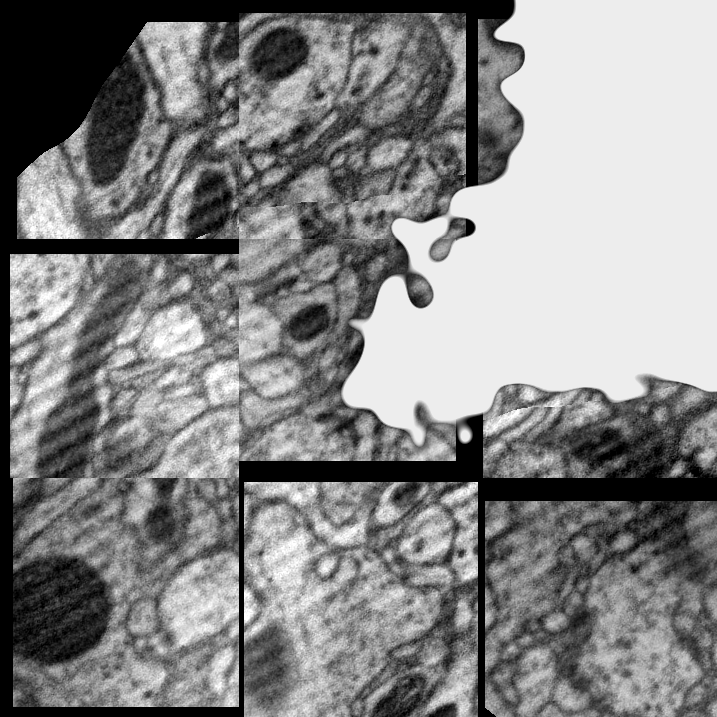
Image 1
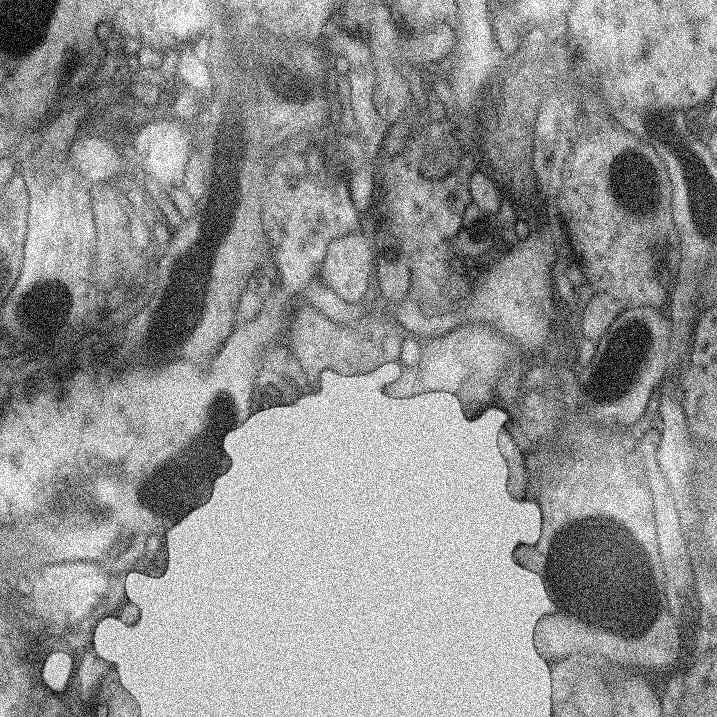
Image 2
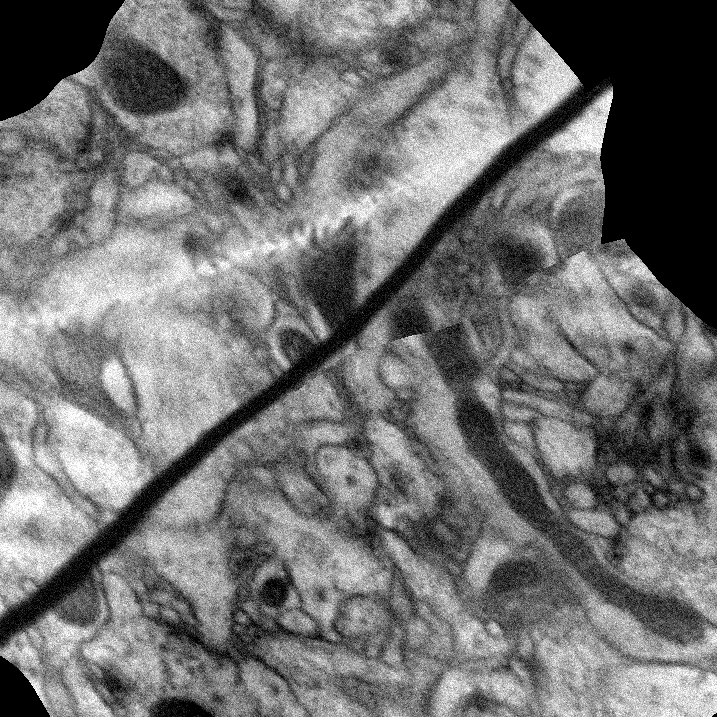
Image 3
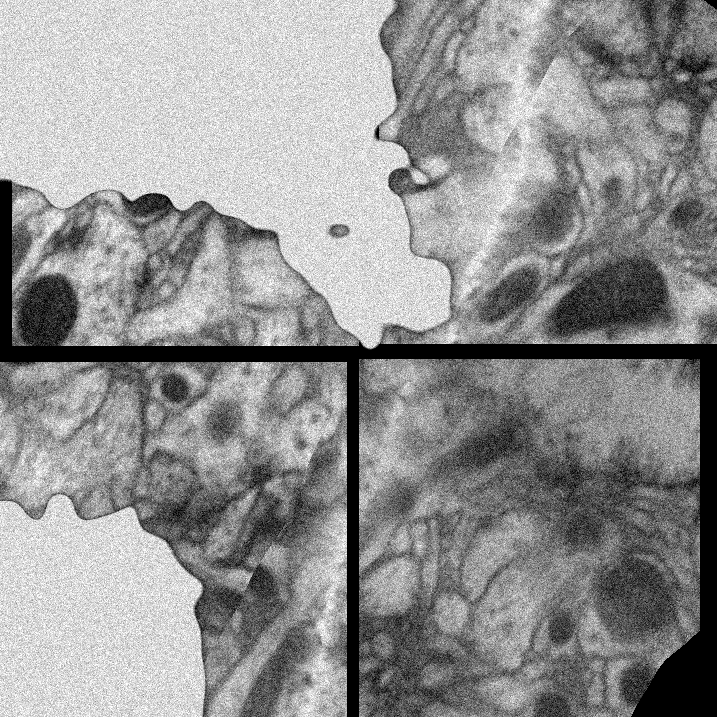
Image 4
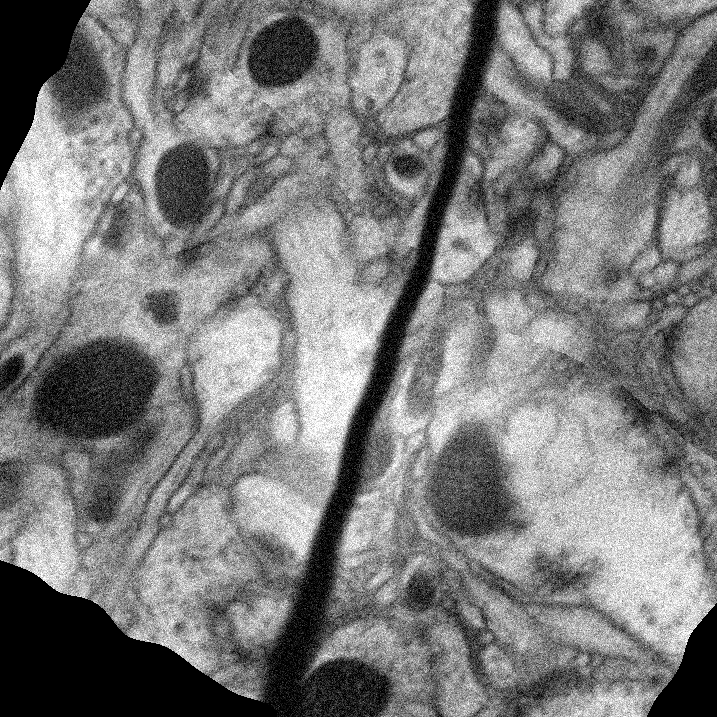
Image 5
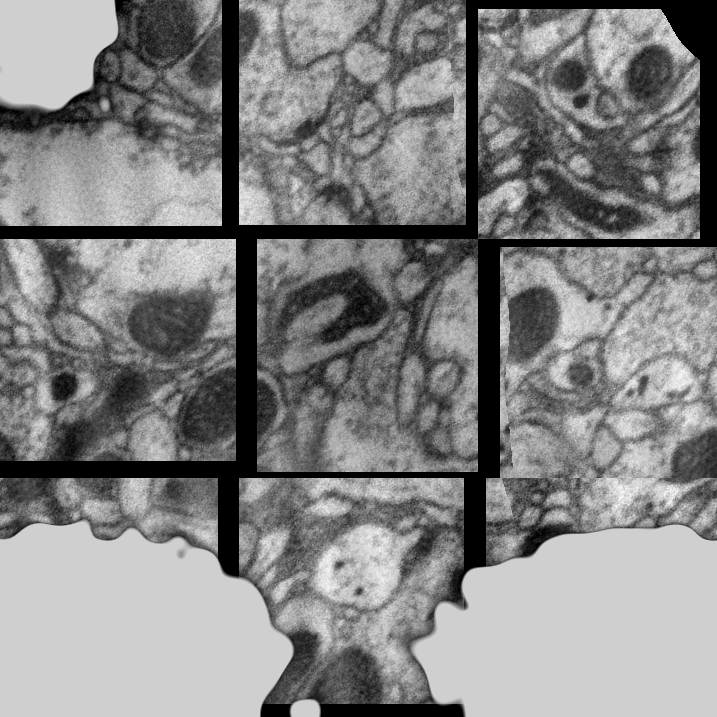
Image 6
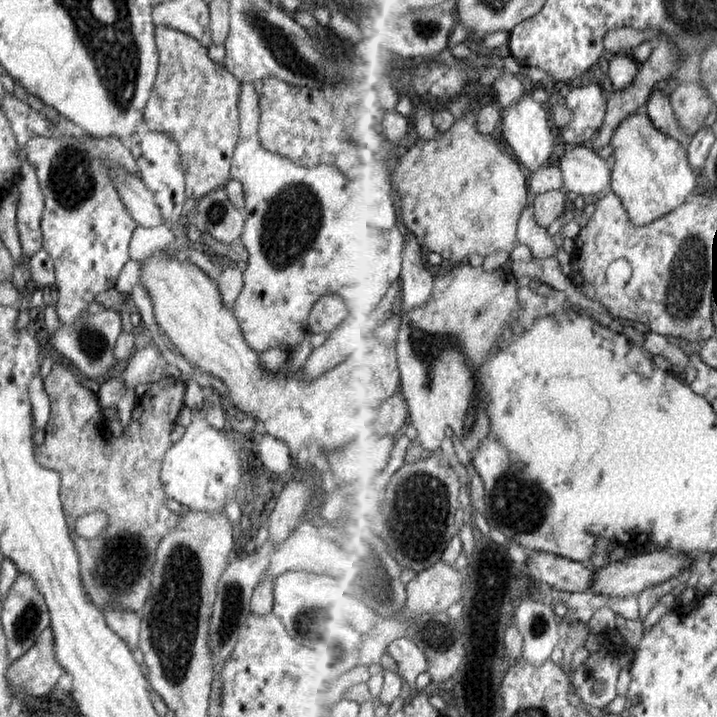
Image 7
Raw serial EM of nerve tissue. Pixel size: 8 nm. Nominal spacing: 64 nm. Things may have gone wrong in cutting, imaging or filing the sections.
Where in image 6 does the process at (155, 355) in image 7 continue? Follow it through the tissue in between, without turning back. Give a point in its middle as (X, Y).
(502, 552)

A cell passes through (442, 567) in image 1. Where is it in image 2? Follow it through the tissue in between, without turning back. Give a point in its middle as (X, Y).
(345, 313)

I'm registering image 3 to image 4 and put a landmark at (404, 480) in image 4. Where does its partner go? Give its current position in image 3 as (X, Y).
(459, 411)

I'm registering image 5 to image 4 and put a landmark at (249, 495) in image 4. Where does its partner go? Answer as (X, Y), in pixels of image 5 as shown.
(488, 175)

